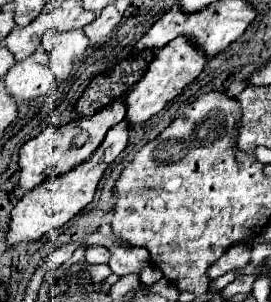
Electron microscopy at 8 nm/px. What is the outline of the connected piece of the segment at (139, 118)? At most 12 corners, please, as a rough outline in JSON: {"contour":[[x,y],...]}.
{"contour":[[186,36],[160,48],[126,98],[126,118],[158,114],[204,68]]}

